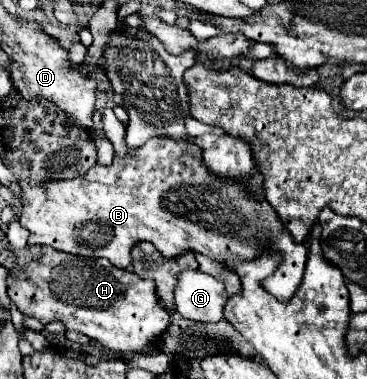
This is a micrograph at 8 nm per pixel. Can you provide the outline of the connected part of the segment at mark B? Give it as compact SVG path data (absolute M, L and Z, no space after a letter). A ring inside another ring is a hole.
M152 138L146 146L132 150L126 158L116 158L112 166L96 164L86 172L86 176L74 180L18 180L22 190L18 196L22 214L18 220L26 230L30 230L28 244L46 244L76 256L108 258L118 268L126 268L130 264L130 248L140 240L154 242L166 258L174 258L184 252L200 252L226 264L228 268L234 268L234 262L238 260L258 256L266 244L272 244L272 248L282 252L282 264L262 282L262 286L278 300L290 300L302 280L308 250L304 244L294 244L274 208L260 198L258 192L262 180L262 176L254 176L248 184L228 184L206 170L198 146L186 140L176 142L172 138Z

